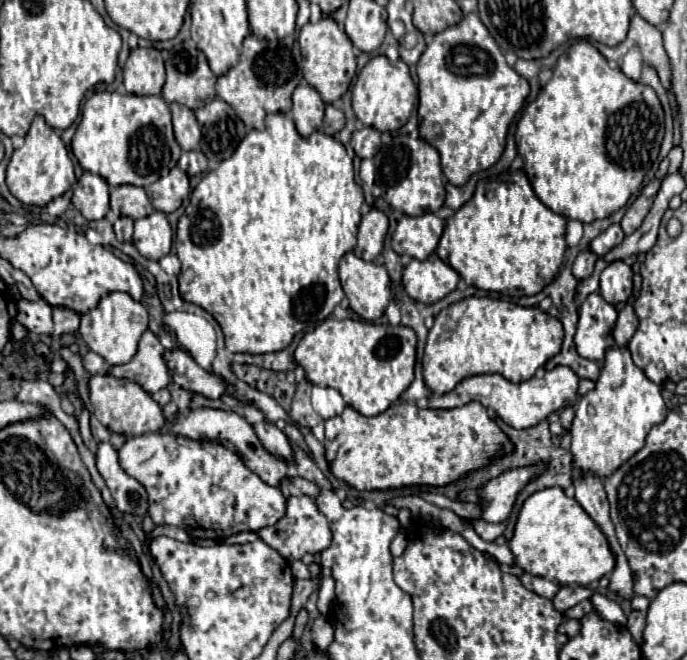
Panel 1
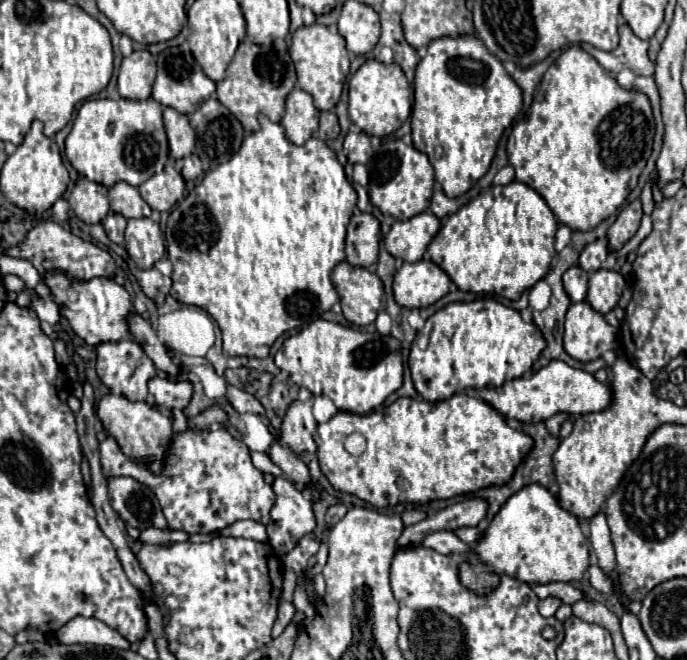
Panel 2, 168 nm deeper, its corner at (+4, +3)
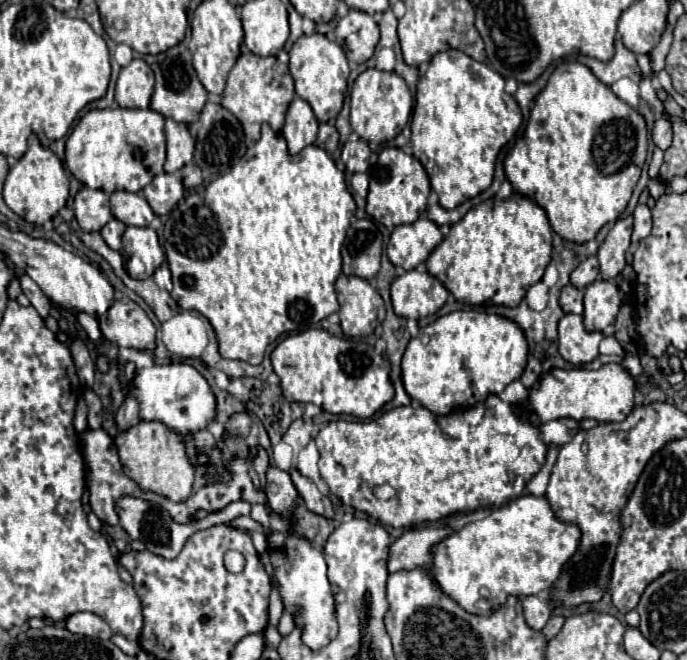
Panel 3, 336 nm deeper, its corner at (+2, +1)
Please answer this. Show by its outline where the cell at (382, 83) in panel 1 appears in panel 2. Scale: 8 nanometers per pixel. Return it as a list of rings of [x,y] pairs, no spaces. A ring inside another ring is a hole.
[[[368,59],[348,82],[348,115],[368,135],[390,135],[394,133],[412,111],[412,89],[398,63],[380,63]]]

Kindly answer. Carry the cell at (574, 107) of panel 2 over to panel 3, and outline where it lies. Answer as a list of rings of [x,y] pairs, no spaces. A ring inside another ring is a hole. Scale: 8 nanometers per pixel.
[[[566,61],[554,69],[548,85],[538,95],[524,135],[516,141],[504,161],[504,171],[516,193],[528,197],[546,211],[554,233],[572,243],[586,243],[596,237],[602,225],[616,221],[626,209],[626,203],[640,179],[646,149],[648,129],[644,117],[620,101],[610,87],[598,83],[588,67]]]

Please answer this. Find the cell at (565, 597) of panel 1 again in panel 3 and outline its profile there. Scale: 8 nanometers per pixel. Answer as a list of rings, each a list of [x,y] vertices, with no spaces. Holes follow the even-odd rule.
[[[524,597],[522,609],[524,609],[526,623],[536,631],[540,631],[552,615],[552,605],[546,603],[546,599],[542,597]]]

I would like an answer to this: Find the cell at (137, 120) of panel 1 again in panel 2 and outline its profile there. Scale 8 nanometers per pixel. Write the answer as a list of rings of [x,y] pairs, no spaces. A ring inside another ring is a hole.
[[[88,99],[76,113],[70,135],[66,137],[66,157],[72,167],[90,181],[104,187],[112,187],[118,181],[128,181],[130,185],[142,185],[152,175],[160,173],[170,157],[170,145],[162,121],[162,105],[156,99],[132,101],[132,99]]]

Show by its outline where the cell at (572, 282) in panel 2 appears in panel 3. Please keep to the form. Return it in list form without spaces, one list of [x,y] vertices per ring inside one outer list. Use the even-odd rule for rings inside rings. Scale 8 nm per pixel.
[[[566,285],[562,289],[562,295],[560,295],[560,307],[564,313],[576,313],[576,315],[582,315],[582,293],[572,287],[572,285]]]

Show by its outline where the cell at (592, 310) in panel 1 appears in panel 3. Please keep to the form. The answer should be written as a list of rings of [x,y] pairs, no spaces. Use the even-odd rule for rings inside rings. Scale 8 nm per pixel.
[[[564,315],[558,325],[558,351],[560,355],[572,363],[582,365],[590,363],[598,357],[598,345],[602,341],[602,333],[588,333],[584,329],[580,315]]]

